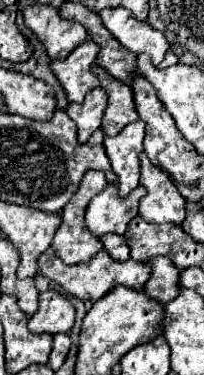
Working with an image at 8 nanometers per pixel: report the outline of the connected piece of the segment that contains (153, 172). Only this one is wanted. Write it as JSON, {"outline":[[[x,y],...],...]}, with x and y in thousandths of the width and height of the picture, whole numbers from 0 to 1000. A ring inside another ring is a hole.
{"outline":[[[686,408],[686,493],[716,499],[716,525],[686,536],[686,573],[735,595],[882,600],[912,579],[902,525],[833,483],[833,467],[755,445],[716,408]]]}

